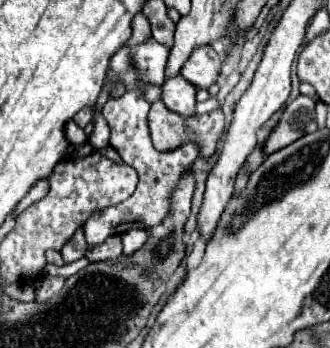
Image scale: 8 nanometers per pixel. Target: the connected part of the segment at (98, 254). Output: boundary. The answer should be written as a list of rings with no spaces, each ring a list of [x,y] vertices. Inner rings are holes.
[[[112,236],[102,246],[96,246],[96,248],[86,252],[86,258],[90,258],[92,262],[98,262],[98,260],[116,260],[120,256],[122,256],[122,236]]]

